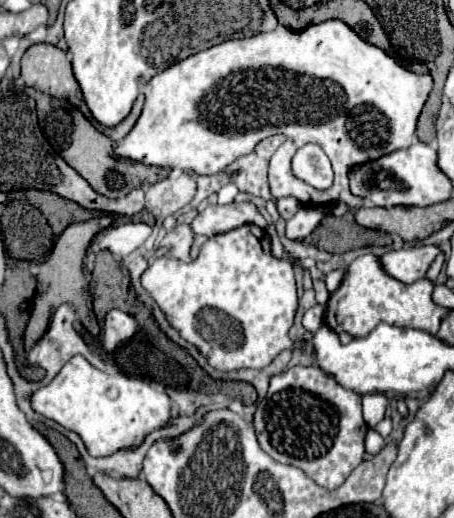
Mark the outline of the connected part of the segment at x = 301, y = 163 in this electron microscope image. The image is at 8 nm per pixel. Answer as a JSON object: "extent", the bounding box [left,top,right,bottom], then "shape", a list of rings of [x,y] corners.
{"extent":[293,144,333,190],"shape":[[[305,144],[295,152],[293,174],[317,190],[333,186],[333,168],[319,144]]]}

